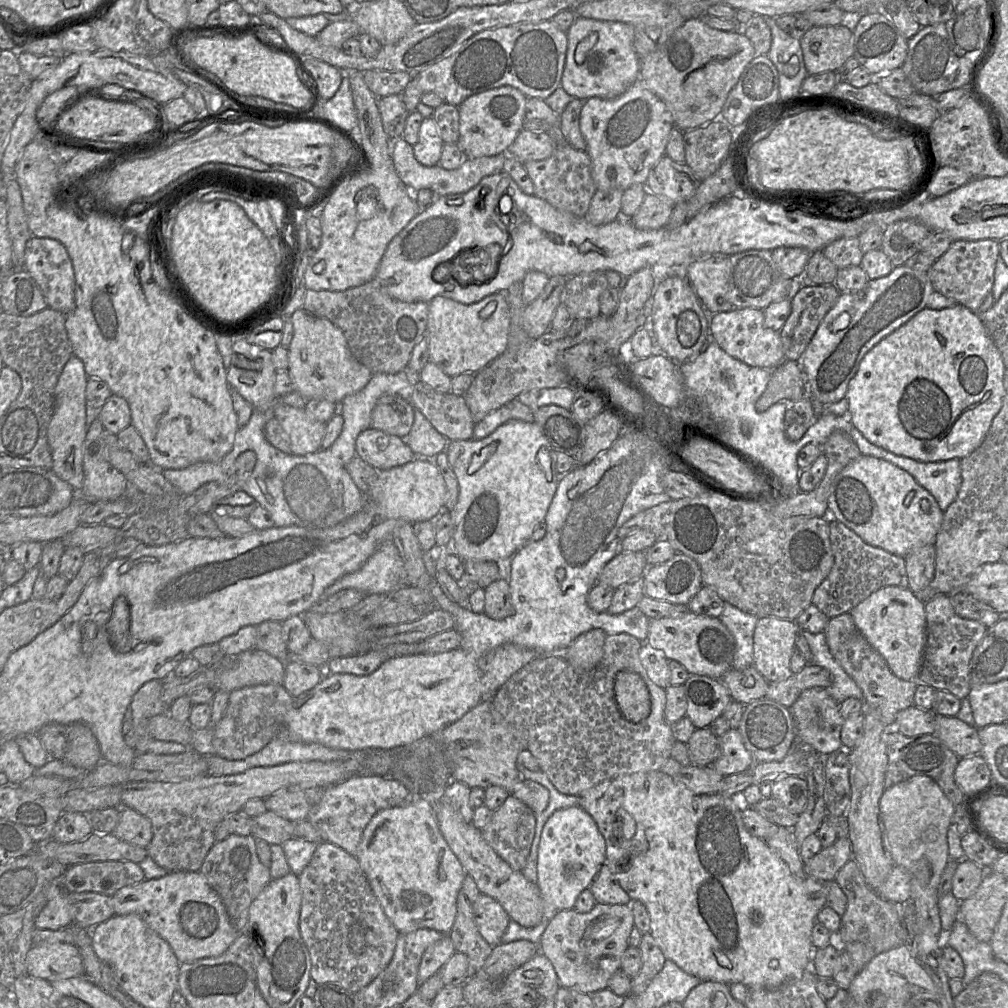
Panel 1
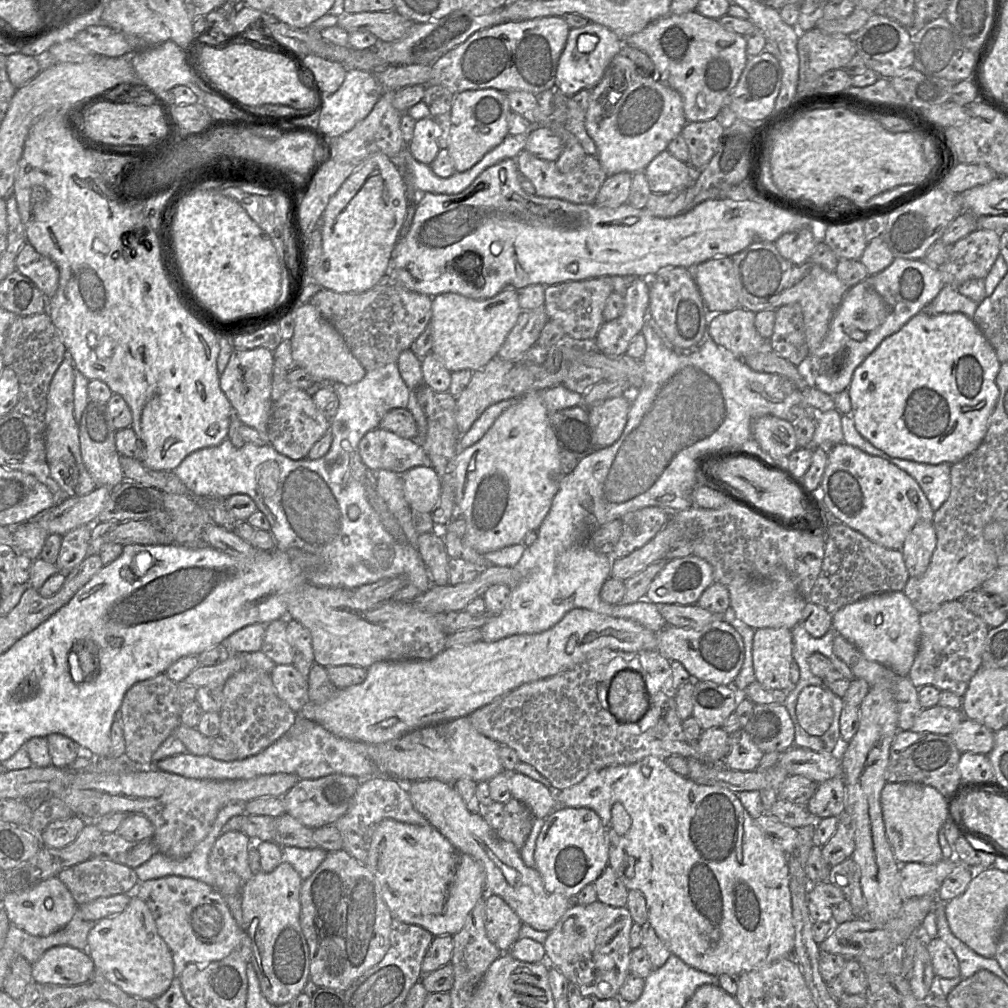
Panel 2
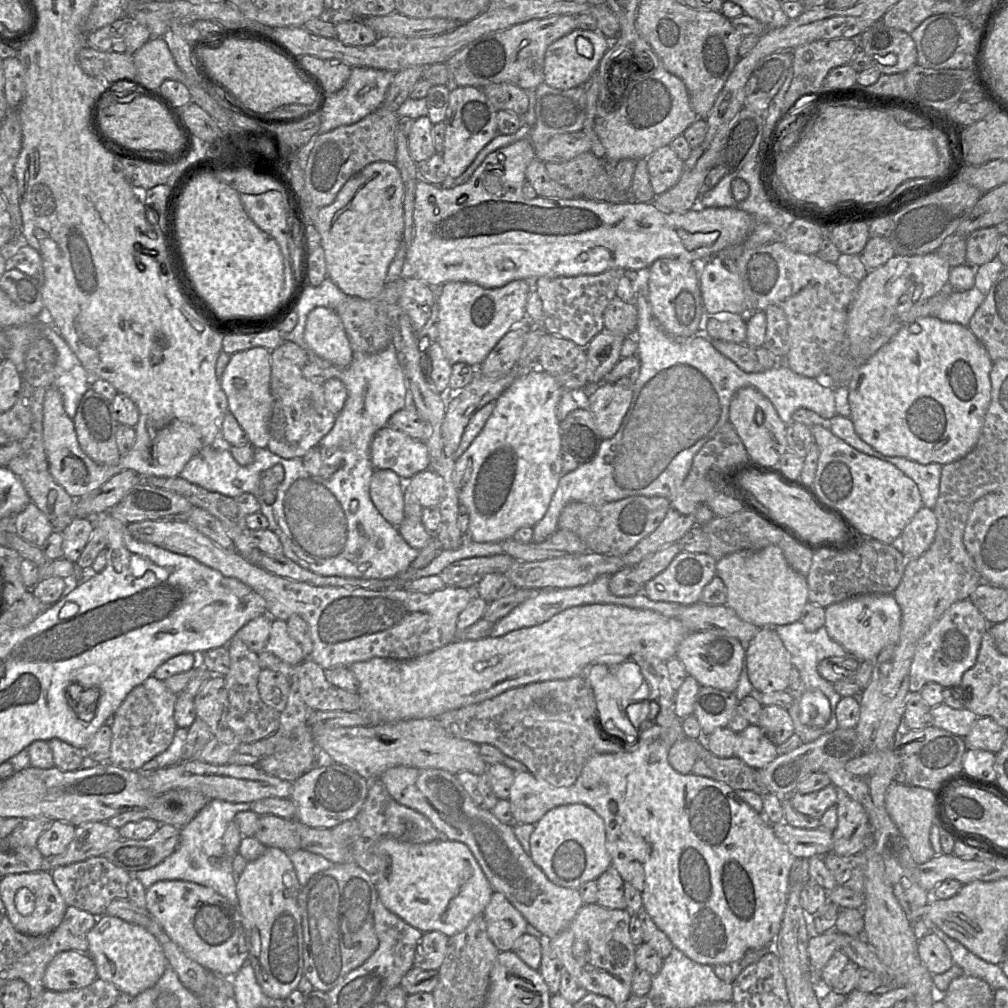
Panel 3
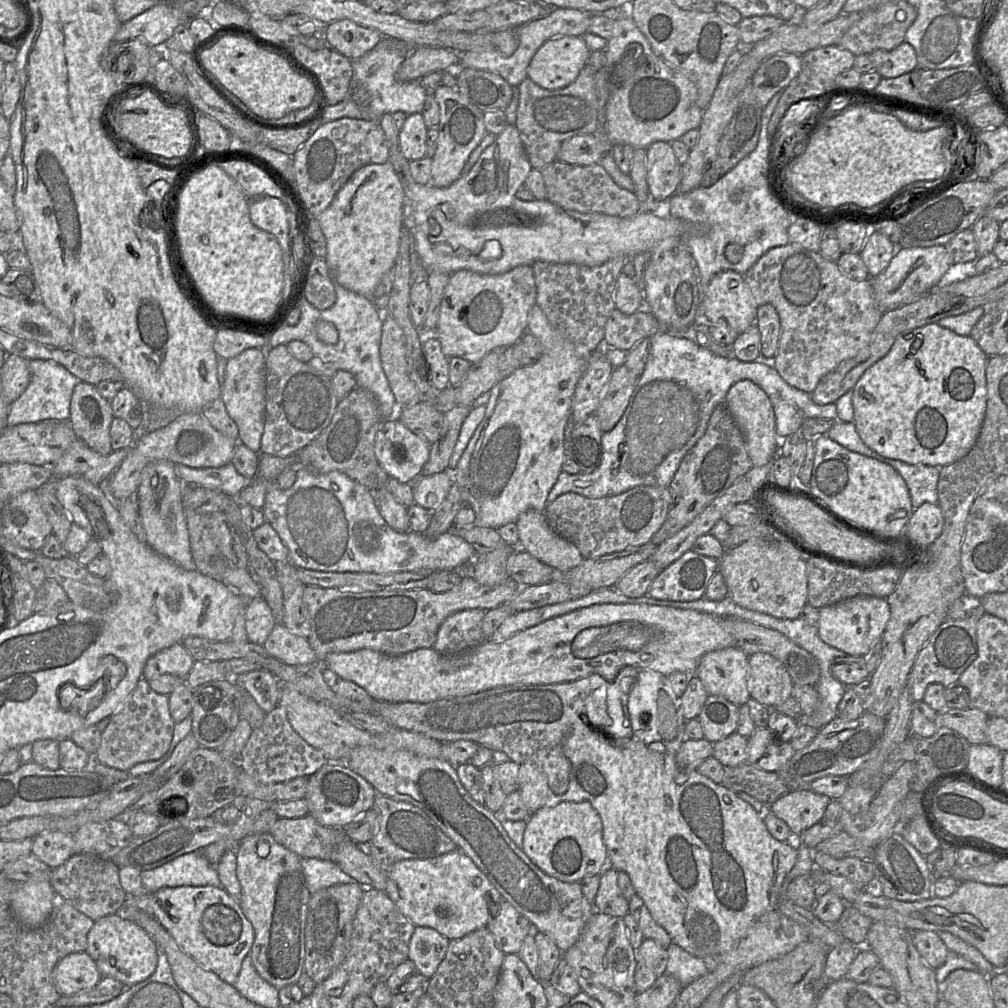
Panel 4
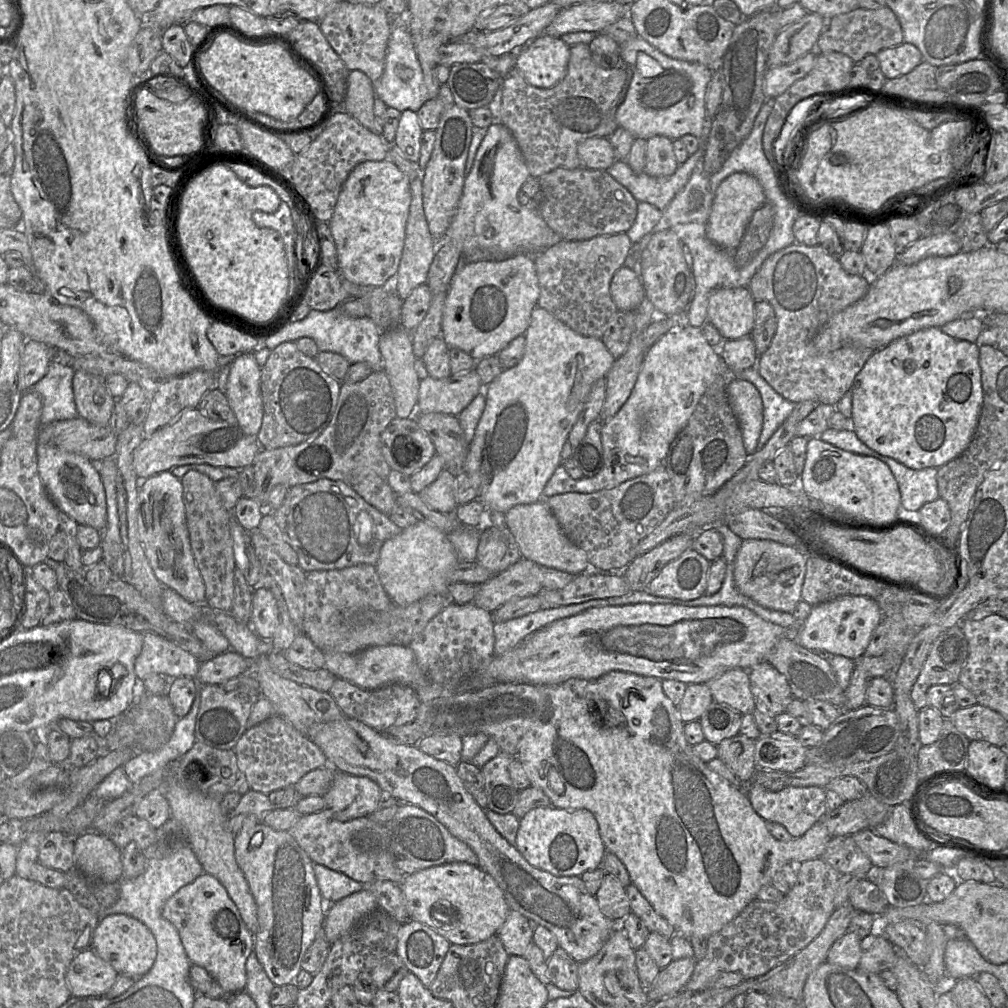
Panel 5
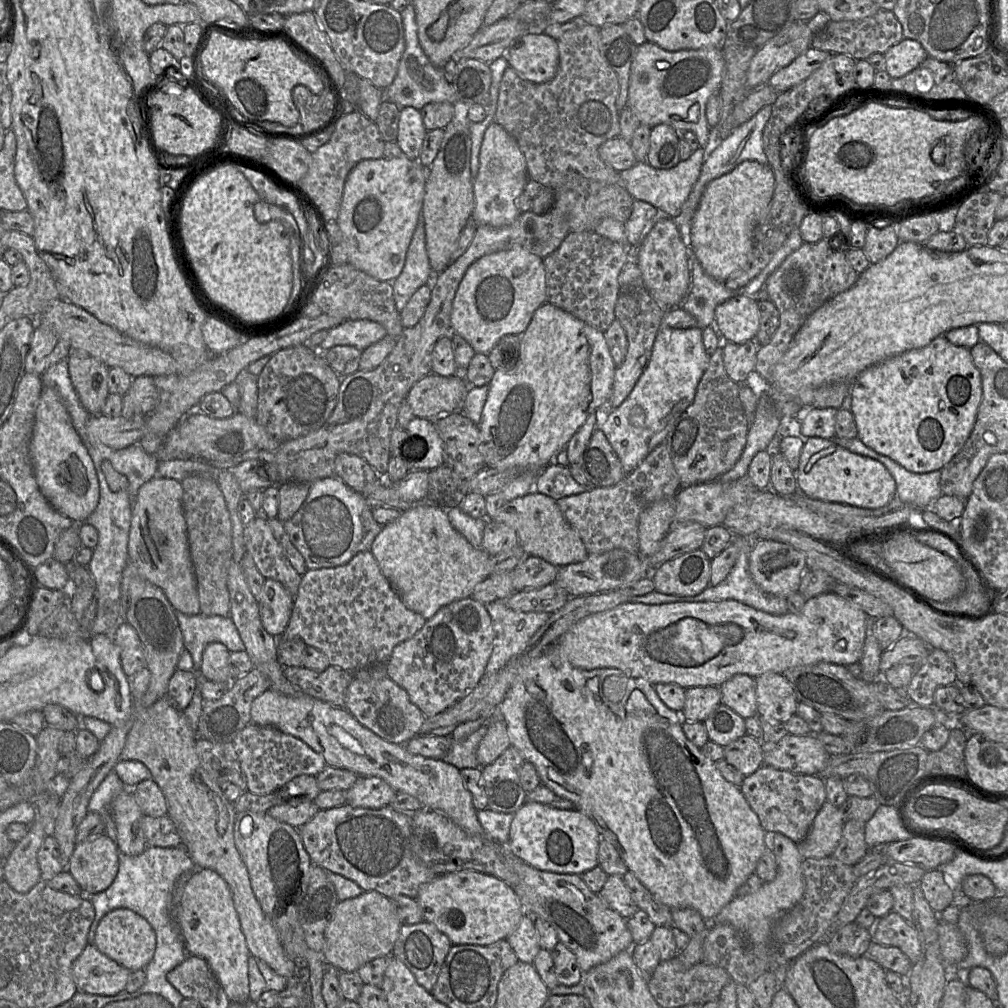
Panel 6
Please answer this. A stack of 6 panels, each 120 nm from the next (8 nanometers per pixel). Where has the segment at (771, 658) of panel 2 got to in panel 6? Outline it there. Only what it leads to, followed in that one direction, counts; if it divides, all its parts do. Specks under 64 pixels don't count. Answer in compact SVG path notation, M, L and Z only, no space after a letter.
M767 672L754 679L759 717L785 723L796 714L798 700L781 673Z

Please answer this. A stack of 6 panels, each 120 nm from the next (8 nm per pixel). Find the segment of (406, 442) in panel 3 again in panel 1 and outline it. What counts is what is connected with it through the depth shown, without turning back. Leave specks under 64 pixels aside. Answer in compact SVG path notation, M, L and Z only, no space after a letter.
M372 427L358 435L356 455L377 471L402 466L417 457L405 439Z

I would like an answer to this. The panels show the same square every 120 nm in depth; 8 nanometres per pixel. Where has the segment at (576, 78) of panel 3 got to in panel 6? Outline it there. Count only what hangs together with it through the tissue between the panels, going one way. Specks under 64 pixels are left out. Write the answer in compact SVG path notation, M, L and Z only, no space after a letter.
M527 33L518 37L503 56L506 56L509 67L534 83L552 80L559 66L557 40L544 33Z

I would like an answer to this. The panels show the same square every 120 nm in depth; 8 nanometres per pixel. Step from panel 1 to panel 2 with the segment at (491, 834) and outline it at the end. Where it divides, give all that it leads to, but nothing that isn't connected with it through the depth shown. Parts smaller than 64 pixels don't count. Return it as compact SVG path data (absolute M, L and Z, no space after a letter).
M515 798L504 804L504 818L497 836L521 849L532 829L534 817L528 807Z

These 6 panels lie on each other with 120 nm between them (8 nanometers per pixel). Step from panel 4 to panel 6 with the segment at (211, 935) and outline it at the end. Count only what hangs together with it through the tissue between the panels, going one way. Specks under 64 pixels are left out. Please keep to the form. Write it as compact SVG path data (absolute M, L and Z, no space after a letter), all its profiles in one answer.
M211 869L193 871L184 888L180 890L179 886L179 903L174 909L174 919L181 930L187 953L205 959L230 1002L249 1000L248 960L250 952L226 881Z

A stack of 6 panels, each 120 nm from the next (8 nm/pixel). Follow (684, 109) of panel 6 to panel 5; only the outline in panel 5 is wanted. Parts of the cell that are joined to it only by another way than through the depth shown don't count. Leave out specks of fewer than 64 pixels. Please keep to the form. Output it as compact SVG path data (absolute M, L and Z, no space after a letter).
M636 38L620 43L621 57L632 71L632 79L624 101L616 111L616 123L634 138L665 136L671 140L685 134L701 137L706 120L706 88L713 69L671 58L646 40Z

